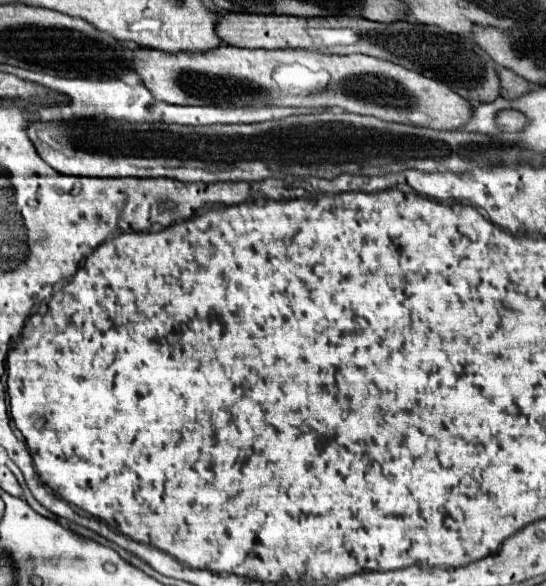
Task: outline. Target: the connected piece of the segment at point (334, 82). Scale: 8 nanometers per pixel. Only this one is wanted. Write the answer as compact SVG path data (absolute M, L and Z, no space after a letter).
M220 45L206 53L168 53L150 47L136 47L132 71L140 75L146 89L154 99L174 105L244 105L244 107L340 107L358 115L374 115L382 121L408 123L430 129L460 129L470 115L470 105L458 93L444 83L428 79L402 65L376 59L370 55L324 55L306 49L242 49L232 45Z

